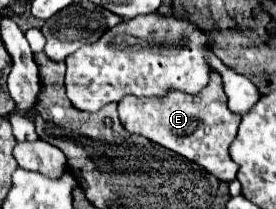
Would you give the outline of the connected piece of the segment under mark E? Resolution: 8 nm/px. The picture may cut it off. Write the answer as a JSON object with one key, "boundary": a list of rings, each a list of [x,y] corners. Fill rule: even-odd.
{"boundary":[[[218,73],[210,75],[210,85],[202,89],[198,95],[186,93],[168,93],[166,97],[124,97],[118,101],[118,117],[120,123],[128,133],[142,135],[152,143],[158,143],[188,161],[194,161],[210,175],[218,177],[220,181],[234,181],[238,173],[238,165],[234,165],[232,157],[228,155],[228,147],[232,145],[240,117],[234,117],[226,105],[226,95],[222,89],[222,79]]]}

